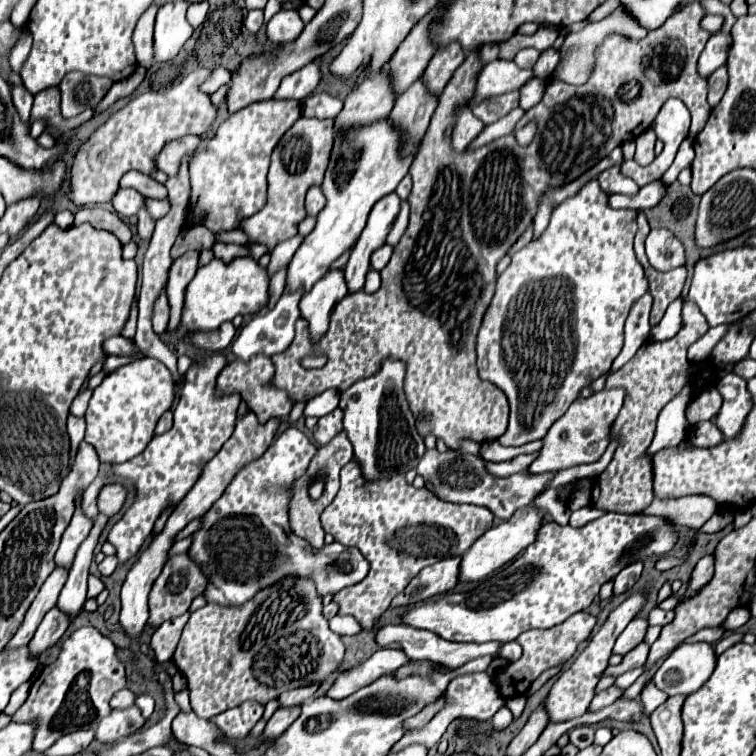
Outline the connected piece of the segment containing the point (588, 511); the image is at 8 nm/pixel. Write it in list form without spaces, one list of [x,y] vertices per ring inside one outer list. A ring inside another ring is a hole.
[[[584,505],[584,507],[576,509],[576,511],[572,511],[570,525],[572,525],[572,527],[582,527],[582,525],[586,525],[588,521],[592,521],[592,519],[596,519],[596,517],[600,517],[600,511],[592,505]]]

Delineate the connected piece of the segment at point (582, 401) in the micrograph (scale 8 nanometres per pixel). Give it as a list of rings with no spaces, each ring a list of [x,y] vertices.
[[[604,389],[600,393],[594,393],[592,397],[578,397],[568,407],[568,411],[560,419],[556,419],[556,423],[552,423],[552,427],[544,435],[542,443],[546,447],[538,451],[536,463],[530,465],[532,473],[546,473],[546,471],[566,469],[580,463],[598,461],[608,447],[608,429],[610,423],[616,419],[622,401],[624,401],[622,389]]]

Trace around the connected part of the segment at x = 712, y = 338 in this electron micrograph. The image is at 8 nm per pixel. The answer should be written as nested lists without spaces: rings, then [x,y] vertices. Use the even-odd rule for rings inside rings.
[[[718,325],[718,327],[712,327],[708,329],[702,339],[698,339],[696,343],[691,345],[688,349],[688,360],[691,363],[702,363],[708,359],[710,351],[716,347],[716,343],[728,333],[730,325]]]

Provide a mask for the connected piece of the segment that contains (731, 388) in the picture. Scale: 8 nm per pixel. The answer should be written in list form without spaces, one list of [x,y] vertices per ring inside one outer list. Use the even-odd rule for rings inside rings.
[[[726,373],[718,381],[716,389],[724,397],[716,425],[724,433],[726,439],[734,439],[734,437],[740,435],[740,431],[746,423],[746,417],[754,407],[752,397],[746,391],[746,381],[742,377],[734,375],[734,373]]]

